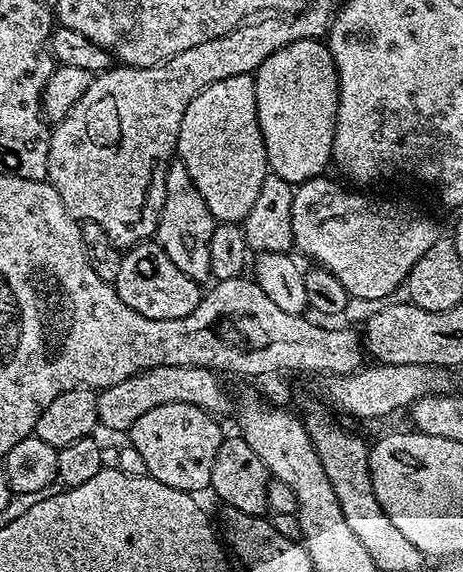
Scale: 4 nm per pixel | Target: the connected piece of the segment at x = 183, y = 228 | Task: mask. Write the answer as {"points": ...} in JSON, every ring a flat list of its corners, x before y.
{"points":[[173,161,165,173,165,201,159,214,159,227,154,238,164,253,185,273,185,277,196,281,206,280,211,274,209,269,209,237,213,237,216,225,213,213,205,205,205,197,197,193,197,185,193,185,193,177,189,177,189,169,178,161]]}

